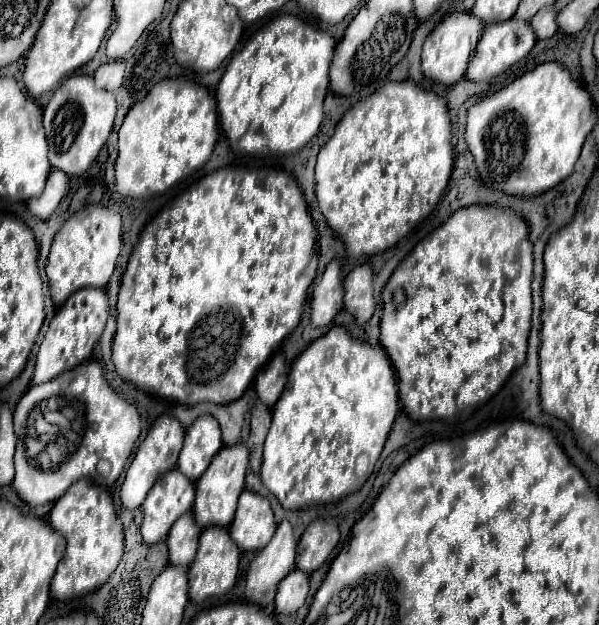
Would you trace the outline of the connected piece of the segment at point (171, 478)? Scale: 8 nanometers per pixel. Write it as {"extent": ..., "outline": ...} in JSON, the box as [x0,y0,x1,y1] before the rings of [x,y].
{"extent":[141,469,195,545],"outline":[[[171,469],[157,477],[155,485],[143,501],[141,535],[147,545],[163,541],[171,525],[187,511],[195,499],[195,483],[189,481],[179,469]]]}

